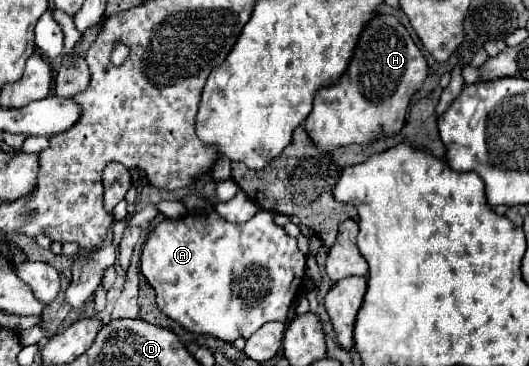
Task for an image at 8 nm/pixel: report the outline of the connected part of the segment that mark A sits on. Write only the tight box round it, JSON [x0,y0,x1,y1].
[141,209,305,343]

